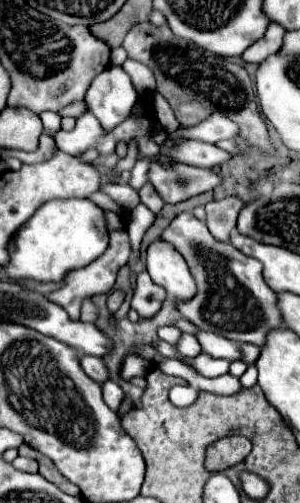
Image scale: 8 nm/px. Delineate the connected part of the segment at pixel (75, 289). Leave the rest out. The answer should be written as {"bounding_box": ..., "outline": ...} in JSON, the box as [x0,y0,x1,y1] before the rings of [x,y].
{"bounding_box":[47,230,131,320],"outline":[[[117,230],[111,232],[111,234],[109,234],[109,248],[105,250],[105,254],[99,256],[97,260],[93,260],[89,266],[69,272],[69,274],[65,276],[65,286],[59,288],[59,290],[55,290],[55,292],[51,292],[47,298],[49,298],[53,304],[59,304],[59,306],[69,314],[71,320],[79,320],[79,310],[81,310],[83,298],[109,292],[111,286],[115,284],[117,270],[127,264],[129,254],[131,254],[131,246],[129,246],[129,236],[127,236],[127,232],[117,232]]]}

